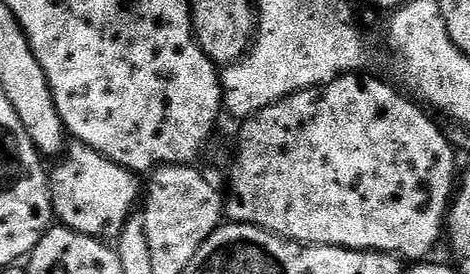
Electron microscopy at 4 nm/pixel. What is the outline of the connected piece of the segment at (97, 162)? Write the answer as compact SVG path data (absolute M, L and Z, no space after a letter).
M70 143L64 149L63 155L56 161L54 168L51 168L49 176L49 193L53 195L53 215L64 227L75 230L84 236L93 236L102 242L112 241L121 233L123 226L134 215L136 206L143 196L143 184L139 181L138 173L132 172L130 168L119 166L111 162L103 154L99 154L91 146Z

